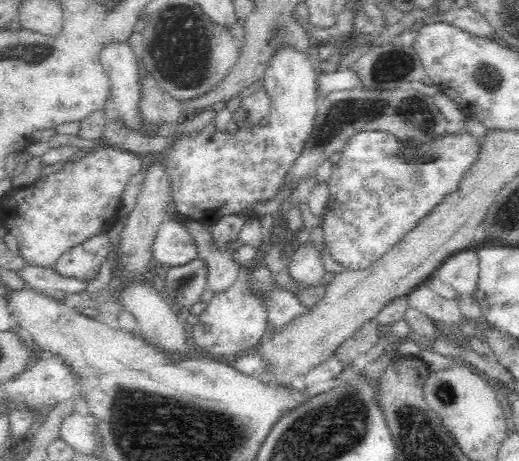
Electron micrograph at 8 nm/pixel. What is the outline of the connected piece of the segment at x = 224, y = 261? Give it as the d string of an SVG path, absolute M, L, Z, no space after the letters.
M172 210L169 213L170 217L179 221L185 220L186 225L190 226L194 236L198 238L199 257L208 263L208 287L215 294L227 291L235 283L238 276L238 267L231 258L231 251L219 252L219 250L213 250L209 231L203 230L199 222L186 219Z

